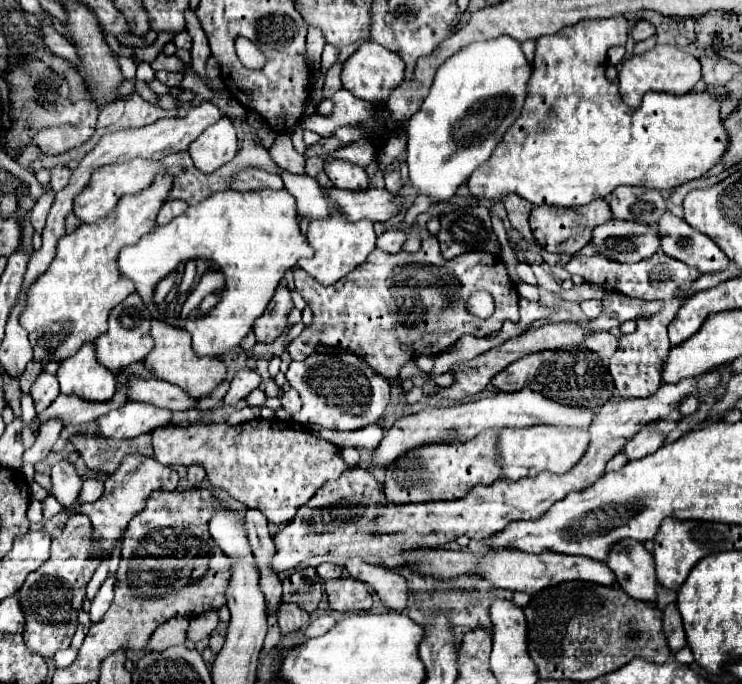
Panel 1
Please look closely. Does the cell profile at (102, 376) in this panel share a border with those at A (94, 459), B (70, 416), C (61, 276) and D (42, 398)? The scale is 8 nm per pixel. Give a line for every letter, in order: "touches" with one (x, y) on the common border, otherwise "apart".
A: apart
B: touches (92, 400)
C: touches (77, 350)
D: touches (58, 382)

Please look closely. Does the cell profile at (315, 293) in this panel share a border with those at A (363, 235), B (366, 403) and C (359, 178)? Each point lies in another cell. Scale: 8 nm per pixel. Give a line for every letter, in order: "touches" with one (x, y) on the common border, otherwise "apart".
A: touches (336, 280)
B: touches (358, 357)
C: apart

